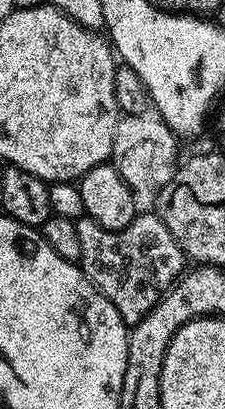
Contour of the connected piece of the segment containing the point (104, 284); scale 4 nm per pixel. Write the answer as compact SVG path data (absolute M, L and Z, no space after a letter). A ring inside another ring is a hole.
M139 214L127 228L115 232L104 230L95 220L83 218L76 223L76 234L80 234L82 273L116 306L128 326L138 324L140 318L149 314L183 275L182 248L156 214Z

